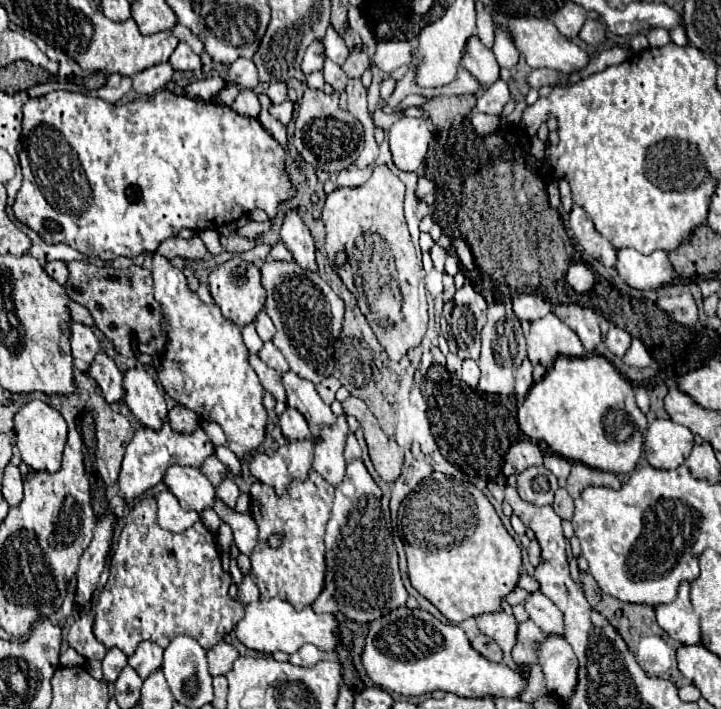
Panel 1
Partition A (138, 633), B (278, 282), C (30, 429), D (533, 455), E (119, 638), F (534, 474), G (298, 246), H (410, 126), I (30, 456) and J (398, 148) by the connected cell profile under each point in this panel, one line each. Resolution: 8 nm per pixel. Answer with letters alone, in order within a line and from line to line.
A E
B
C I
D
F
G
H J

